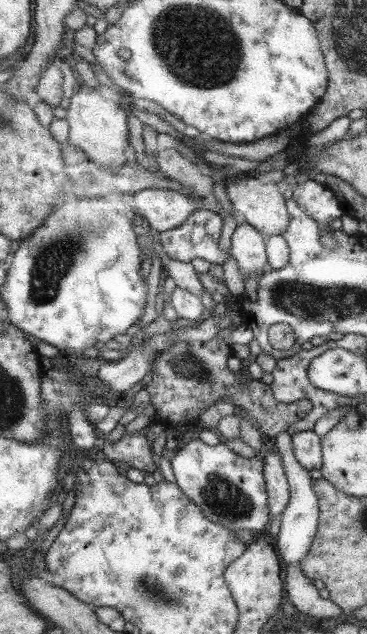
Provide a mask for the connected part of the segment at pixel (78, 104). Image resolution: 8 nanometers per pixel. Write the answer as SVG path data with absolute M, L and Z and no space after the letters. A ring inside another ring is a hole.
M108 86L82 87L73 93L65 115L69 132L67 143L77 147L96 166L106 170L118 170L126 164L124 149L128 145L128 129L126 129L126 113L120 107L120 96Z

